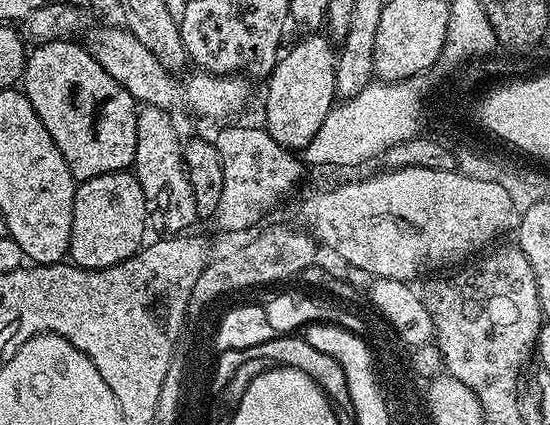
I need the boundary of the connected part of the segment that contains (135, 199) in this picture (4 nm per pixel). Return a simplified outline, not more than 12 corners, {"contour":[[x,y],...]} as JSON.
{"contour":[[134,173],[78,183],[69,258],[107,269],[140,251],[149,203]]}

